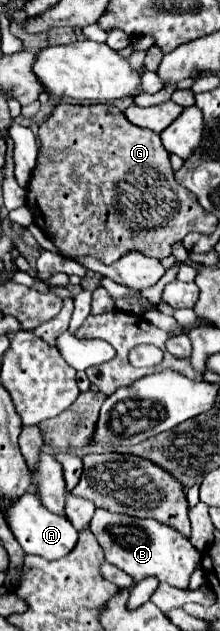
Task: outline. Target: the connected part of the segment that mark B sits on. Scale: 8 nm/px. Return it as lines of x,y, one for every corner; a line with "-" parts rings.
97,508
91,520
91,532
101,544
105,560
131,574
135,582
147,576
157,576
161,582
167,582
177,588
187,588
189,576
199,568
203,558
203,554
199,554
191,546
189,538
155,520
141,520
127,514
113,514
103,508

